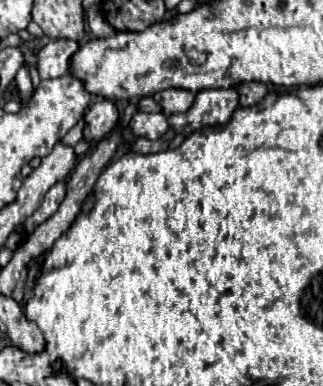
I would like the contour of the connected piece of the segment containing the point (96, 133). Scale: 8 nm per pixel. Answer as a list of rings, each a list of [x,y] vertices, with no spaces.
[[[96,98],[84,114],[84,140],[102,140],[118,122],[118,110],[112,100]]]

